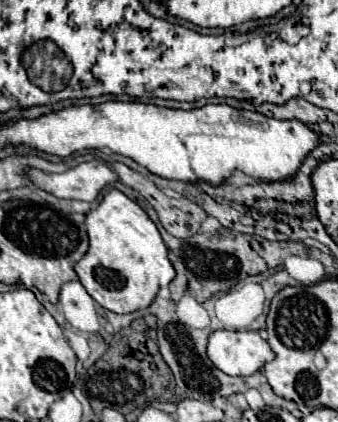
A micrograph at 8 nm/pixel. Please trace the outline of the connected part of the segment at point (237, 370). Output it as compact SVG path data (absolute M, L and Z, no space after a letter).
M215 330L209 336L207 354L211 362L229 376L251 376L275 358L275 352L259 332L237 330Z

